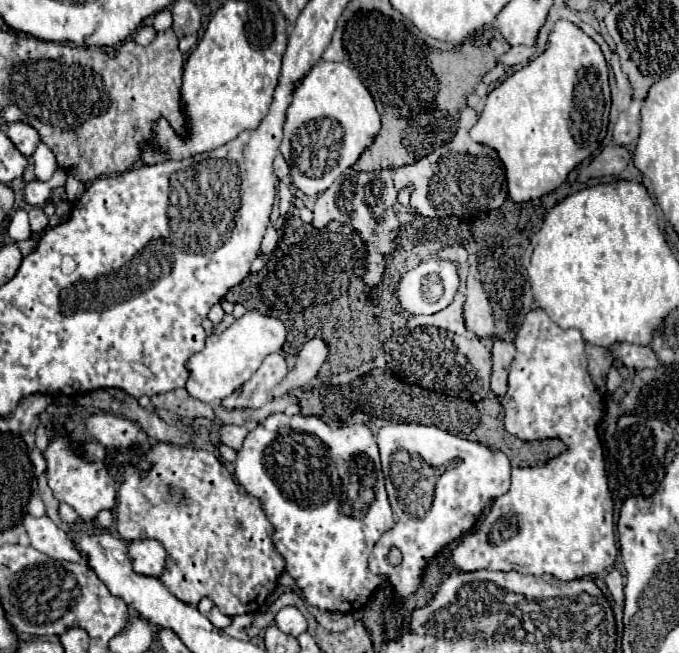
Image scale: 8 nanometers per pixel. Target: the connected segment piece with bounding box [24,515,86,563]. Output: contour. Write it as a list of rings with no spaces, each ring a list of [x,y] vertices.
[[[24,517],[24,527],[30,537],[30,545],[42,553],[46,553],[52,559],[62,561],[74,561],[74,563],[86,563],[86,557],[82,557],[72,541],[68,539],[64,527],[58,527],[48,517]]]

